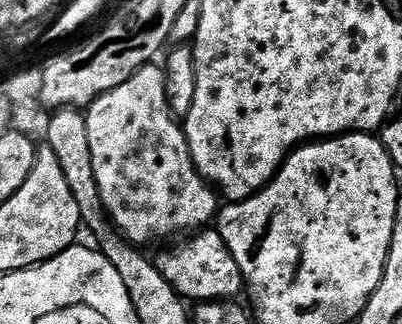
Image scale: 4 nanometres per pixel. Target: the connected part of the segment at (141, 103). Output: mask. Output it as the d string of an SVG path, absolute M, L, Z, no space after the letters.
M153 63L144 65L138 73L131 75L131 79L127 79L127 83L119 83L115 91L107 91L95 99L85 113L87 139L91 139L91 163L95 163L95 183L99 183L105 212L128 241L138 247L146 247L152 241L169 237L172 233L189 235L200 231L219 212L218 190L199 175L191 159L185 130L169 111L164 68L157 66L156 69L155 66Z

